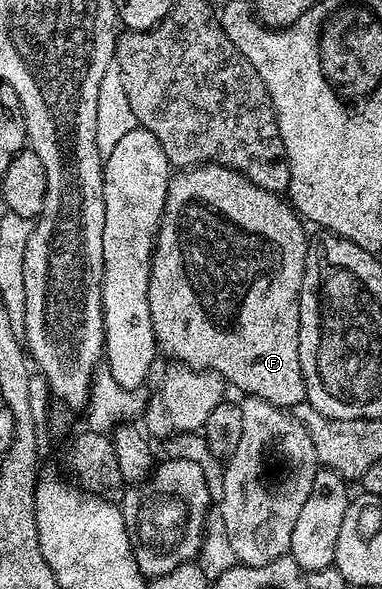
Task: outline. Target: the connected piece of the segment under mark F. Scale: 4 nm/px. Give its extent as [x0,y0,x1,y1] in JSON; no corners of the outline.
[148,165,310,411]

